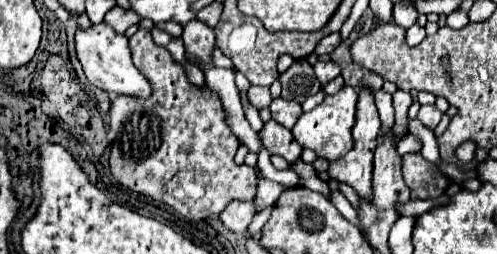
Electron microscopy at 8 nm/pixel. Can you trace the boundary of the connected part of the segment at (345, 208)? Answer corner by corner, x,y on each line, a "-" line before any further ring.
333,191
331,193
331,203
339,209
339,213
345,217
345,219
349,219
353,225
357,225
361,231
363,231
363,227
359,225
359,217
357,217
357,211
351,207
351,203
339,193
339,191

